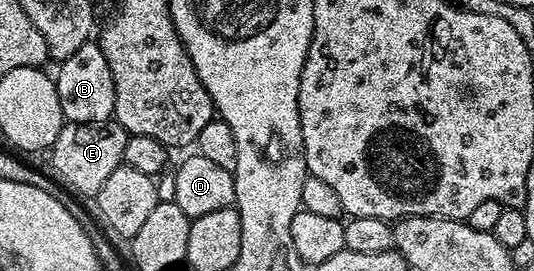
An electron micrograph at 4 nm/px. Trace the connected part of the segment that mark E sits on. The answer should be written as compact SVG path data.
M116 121L107 123L70 123L55 137L51 148L53 155L52 174L64 184L70 192L78 196L95 197L103 189L103 181L115 173L115 169L125 162L125 150L130 134L124 131Z

